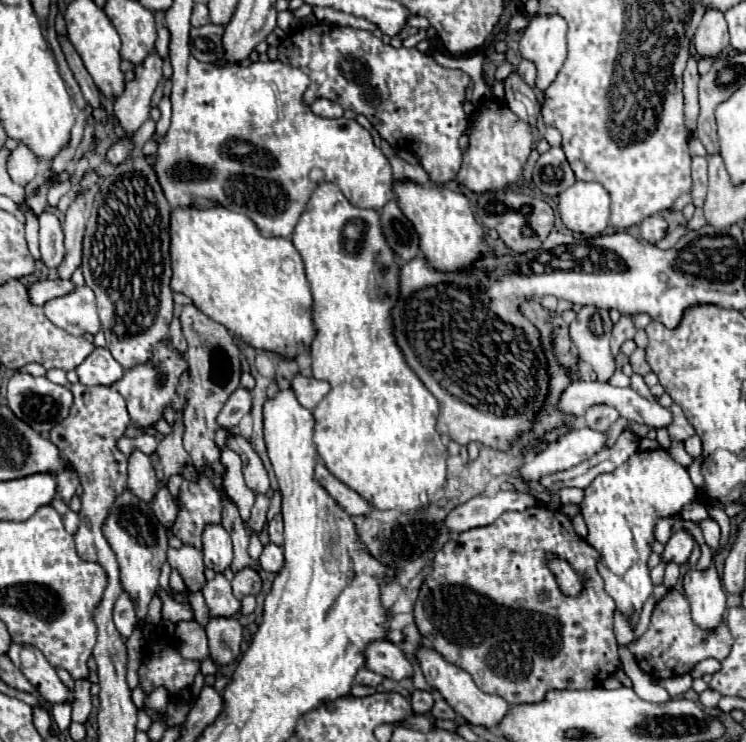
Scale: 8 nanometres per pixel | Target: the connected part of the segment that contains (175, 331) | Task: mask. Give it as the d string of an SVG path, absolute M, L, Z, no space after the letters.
M177 306L177 310L175 310L175 318L173 318L171 326L169 326L169 342L171 342L171 346L173 346L177 352L183 354L183 352L187 350L187 342L185 342L185 336L183 336L183 332L181 332L177 314L179 314L179 306Z

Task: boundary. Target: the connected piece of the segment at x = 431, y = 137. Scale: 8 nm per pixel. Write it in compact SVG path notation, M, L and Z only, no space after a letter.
M319 22L311 28L285 36L279 44L279 60L297 66L309 76L311 86L305 92L305 104L311 106L317 98L339 102L345 110L363 114L379 130L381 138L385 138L393 148L413 150L433 182L445 184L457 176L461 168L461 152L457 146L455 126L461 126L461 132L467 126L463 102L465 102L465 90L471 80L463 70L445 68L437 64L431 54L419 52L417 48L405 48L405 46L393 48L391 44L385 44L381 38L373 36L367 30L343 28L325 22Z

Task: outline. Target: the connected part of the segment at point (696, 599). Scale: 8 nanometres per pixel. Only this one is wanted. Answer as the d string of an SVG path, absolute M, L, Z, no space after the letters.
M715 566L703 572L689 570L683 576L683 586L685 596L691 604L693 622L703 630L713 632L723 622L725 612L725 592Z

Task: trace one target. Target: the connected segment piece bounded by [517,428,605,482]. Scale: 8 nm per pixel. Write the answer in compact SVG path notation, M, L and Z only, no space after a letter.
M581 428L571 430L561 436L557 442L543 448L539 454L525 460L525 464L517 470L523 482L539 482L545 476L555 472L569 470L583 460L597 454L605 444L605 434L597 434L595 430Z

